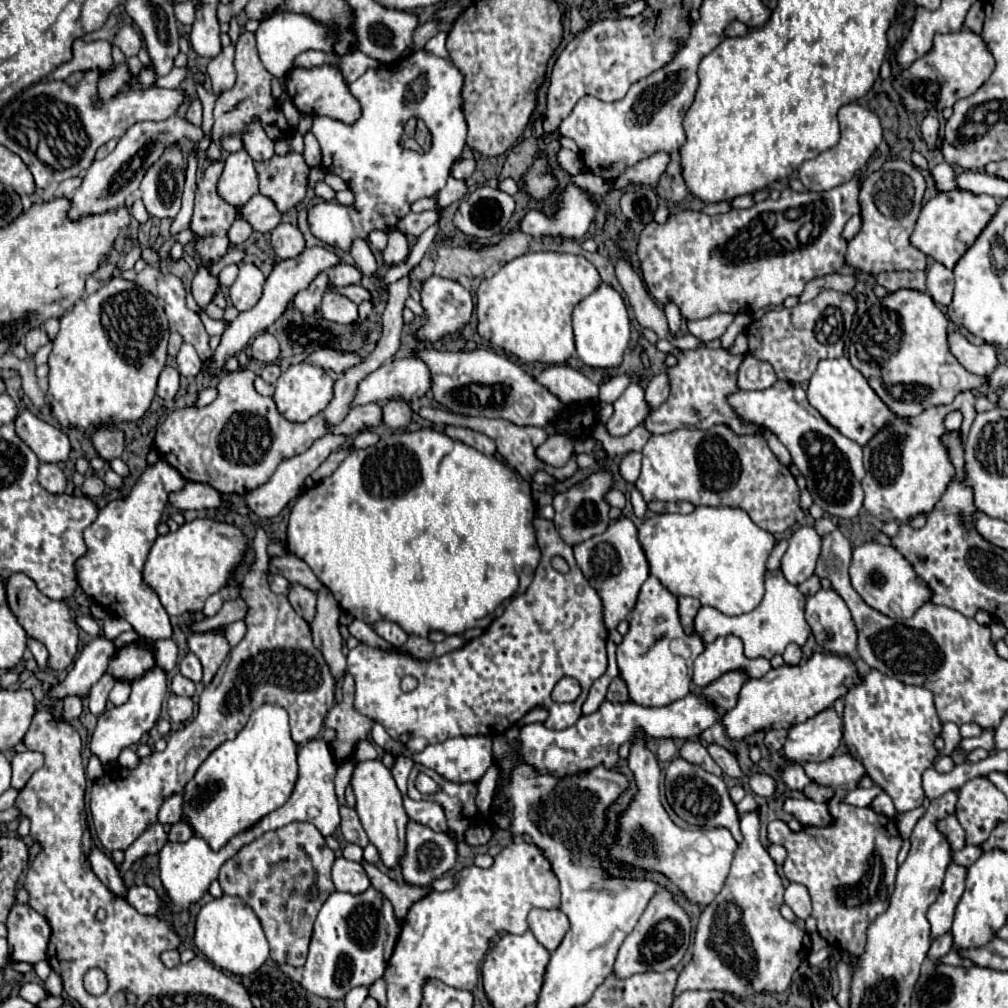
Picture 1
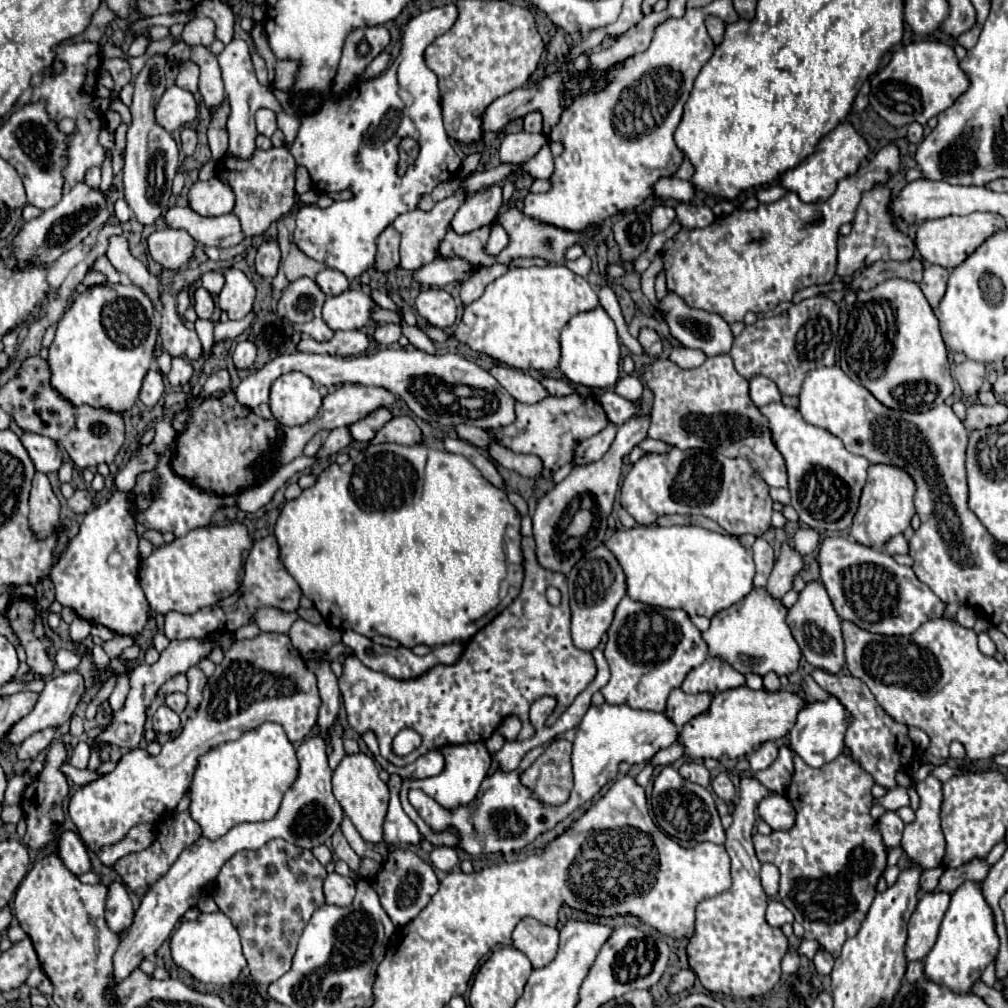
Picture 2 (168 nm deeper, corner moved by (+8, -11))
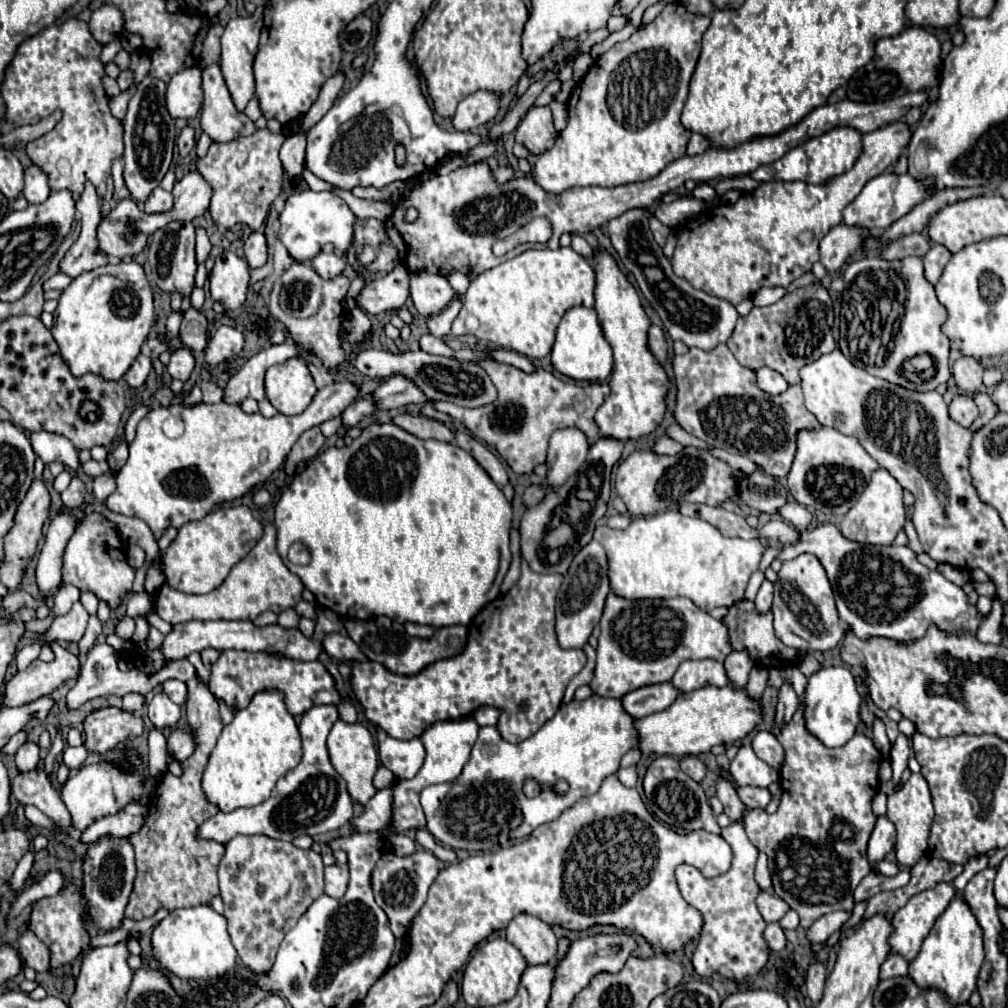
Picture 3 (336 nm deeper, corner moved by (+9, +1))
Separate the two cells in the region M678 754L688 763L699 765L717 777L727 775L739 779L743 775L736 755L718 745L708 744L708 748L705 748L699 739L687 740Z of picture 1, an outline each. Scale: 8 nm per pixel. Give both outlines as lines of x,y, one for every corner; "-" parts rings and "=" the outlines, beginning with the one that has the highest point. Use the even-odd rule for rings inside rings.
699,739
687,740
681,747
678,753
682,759
692,763
693,765
699,765
701,769
717,775
717,777
722,777
724,773
719,768
719,765
715,763
715,760
709,755
708,748
705,748
=
708,744
708,753
715,760
715,763
719,765
724,775
733,779
742,777
743,773
736,755
733,755
726,748
714,744

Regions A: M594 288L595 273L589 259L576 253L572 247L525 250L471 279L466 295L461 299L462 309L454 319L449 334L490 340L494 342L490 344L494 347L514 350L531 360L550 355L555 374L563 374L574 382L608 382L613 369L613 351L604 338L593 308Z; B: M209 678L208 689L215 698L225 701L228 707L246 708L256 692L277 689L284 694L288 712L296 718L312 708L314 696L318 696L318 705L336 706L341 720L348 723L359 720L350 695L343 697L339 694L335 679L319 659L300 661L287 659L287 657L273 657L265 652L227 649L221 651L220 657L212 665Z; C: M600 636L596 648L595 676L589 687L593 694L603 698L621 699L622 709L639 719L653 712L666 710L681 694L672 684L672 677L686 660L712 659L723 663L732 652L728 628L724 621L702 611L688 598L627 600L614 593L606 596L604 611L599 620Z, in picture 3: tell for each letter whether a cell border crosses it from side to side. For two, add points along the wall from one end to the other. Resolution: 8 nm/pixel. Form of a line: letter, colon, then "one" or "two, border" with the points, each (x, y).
A: two, border (592, 308), (585, 305), (576, 305), (571, 307), (561, 317), (556, 326), (550, 354)
B: one
C: two, border (670, 681), (636, 687), (620, 698)

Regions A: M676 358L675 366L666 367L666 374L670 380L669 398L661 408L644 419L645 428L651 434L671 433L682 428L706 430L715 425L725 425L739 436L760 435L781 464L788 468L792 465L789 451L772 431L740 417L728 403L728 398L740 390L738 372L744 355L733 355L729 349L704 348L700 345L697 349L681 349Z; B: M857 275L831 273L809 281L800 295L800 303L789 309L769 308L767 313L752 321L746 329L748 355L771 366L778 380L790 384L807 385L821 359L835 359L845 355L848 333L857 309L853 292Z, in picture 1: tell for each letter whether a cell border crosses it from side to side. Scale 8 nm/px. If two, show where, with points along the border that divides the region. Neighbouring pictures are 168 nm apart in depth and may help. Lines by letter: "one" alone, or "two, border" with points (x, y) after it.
A: one
B: two, border (850, 294), (825, 288), (813, 298), (800, 302)

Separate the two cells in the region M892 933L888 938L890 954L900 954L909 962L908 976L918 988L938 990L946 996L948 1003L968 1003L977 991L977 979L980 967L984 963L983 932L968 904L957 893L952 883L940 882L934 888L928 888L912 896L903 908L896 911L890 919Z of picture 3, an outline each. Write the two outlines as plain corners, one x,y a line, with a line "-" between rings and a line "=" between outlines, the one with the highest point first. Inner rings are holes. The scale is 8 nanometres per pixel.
940,882
934,888
928,888
916,896
912,896
903,908
896,911
890,919
892,933
888,938
890,945
890,954
900,954
906,961
910,963
920,953
922,943
930,933
930,929
934,927
936,919
941,916
950,902
957,896
957,891
952,883
=
957,893
946,911
936,919
934,927
922,943
918,956
908,966
908,976
918,988
938,990
946,996
948,1003
968,1003
977,991
980,967
984,963
983,932
968,904

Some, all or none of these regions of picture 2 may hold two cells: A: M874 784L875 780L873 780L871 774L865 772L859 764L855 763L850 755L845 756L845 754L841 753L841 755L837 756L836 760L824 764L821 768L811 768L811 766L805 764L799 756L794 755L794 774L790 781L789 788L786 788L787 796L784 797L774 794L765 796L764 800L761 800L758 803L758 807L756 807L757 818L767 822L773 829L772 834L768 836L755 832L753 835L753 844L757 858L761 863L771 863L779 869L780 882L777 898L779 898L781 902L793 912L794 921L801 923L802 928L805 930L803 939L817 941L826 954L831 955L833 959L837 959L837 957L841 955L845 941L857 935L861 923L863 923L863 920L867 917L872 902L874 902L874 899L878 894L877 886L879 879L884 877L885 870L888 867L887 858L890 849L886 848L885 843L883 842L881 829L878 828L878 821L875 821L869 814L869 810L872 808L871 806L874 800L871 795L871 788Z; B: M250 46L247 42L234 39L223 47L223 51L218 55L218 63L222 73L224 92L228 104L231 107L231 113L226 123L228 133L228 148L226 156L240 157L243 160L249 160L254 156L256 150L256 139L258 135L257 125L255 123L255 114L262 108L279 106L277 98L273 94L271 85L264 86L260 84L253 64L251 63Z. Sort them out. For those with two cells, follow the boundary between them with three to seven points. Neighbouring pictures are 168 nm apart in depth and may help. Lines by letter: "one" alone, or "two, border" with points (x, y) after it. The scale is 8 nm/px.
A: two, border (787, 796), (794, 807), (795, 823), (786, 831), (773, 831)
B: one

